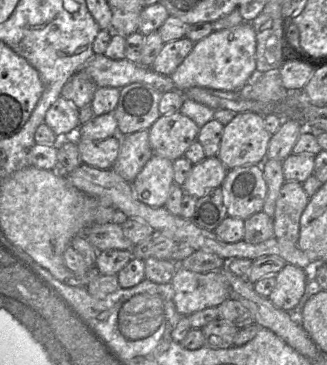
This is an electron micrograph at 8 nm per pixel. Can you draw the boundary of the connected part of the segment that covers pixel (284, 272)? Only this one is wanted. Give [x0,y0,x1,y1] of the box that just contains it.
[267,264,309,312]

